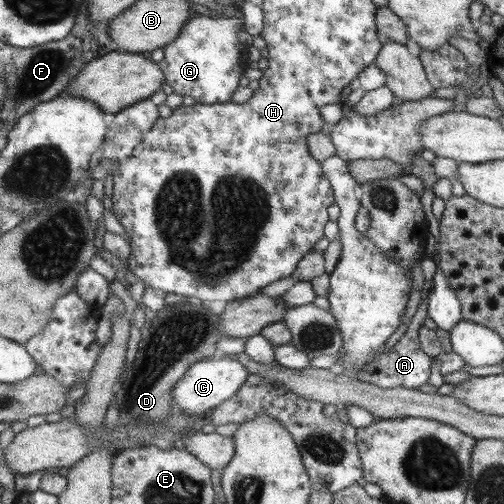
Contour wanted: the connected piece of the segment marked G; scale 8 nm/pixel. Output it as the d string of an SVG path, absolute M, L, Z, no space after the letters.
M211 11L215 16L192 15L188 22L184 24L183 30L175 41L162 46L164 56L158 62L158 66L163 70L163 81L171 88L172 92L183 96L191 96L195 103L199 104L223 104L229 102L231 94L239 87L239 76L243 70L245 62L245 44L240 43L235 36L237 28L241 28L243 22L237 18L226 17L218 11Z

